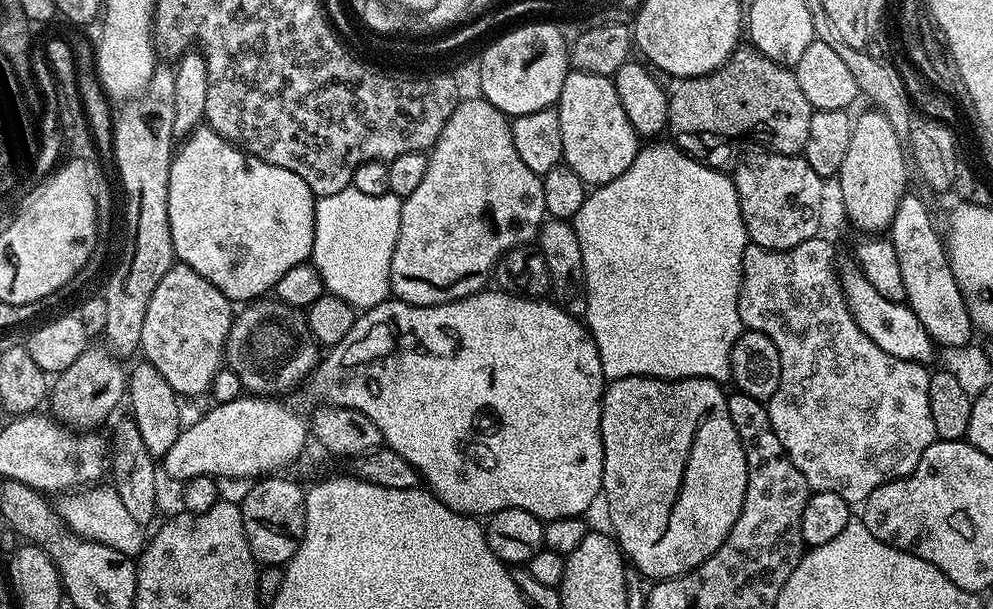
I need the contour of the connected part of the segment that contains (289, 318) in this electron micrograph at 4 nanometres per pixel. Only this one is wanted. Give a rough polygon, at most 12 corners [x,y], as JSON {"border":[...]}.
{"border":[[275,298],[235,313],[224,347],[245,393],[279,397],[322,352]]}

